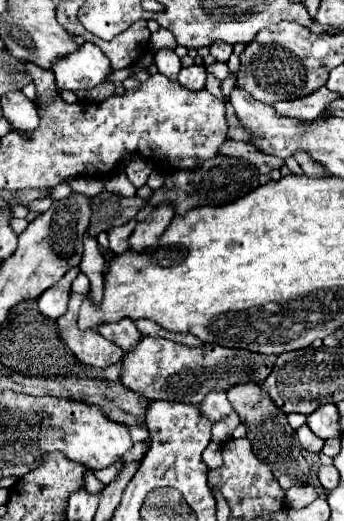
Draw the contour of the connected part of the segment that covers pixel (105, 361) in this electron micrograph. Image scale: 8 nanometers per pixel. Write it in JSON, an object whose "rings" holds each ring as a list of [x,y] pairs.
{"rings":[[[72,294],[66,314],[58,318],[58,328],[60,328],[62,340],[68,344],[68,348],[74,352],[74,356],[82,364],[96,366],[96,368],[106,368],[110,364],[118,364],[124,358],[124,352],[120,346],[108,342],[96,330],[82,332],[78,328],[76,320],[78,320],[78,310],[80,310],[82,300],[84,300],[82,294]]]}

